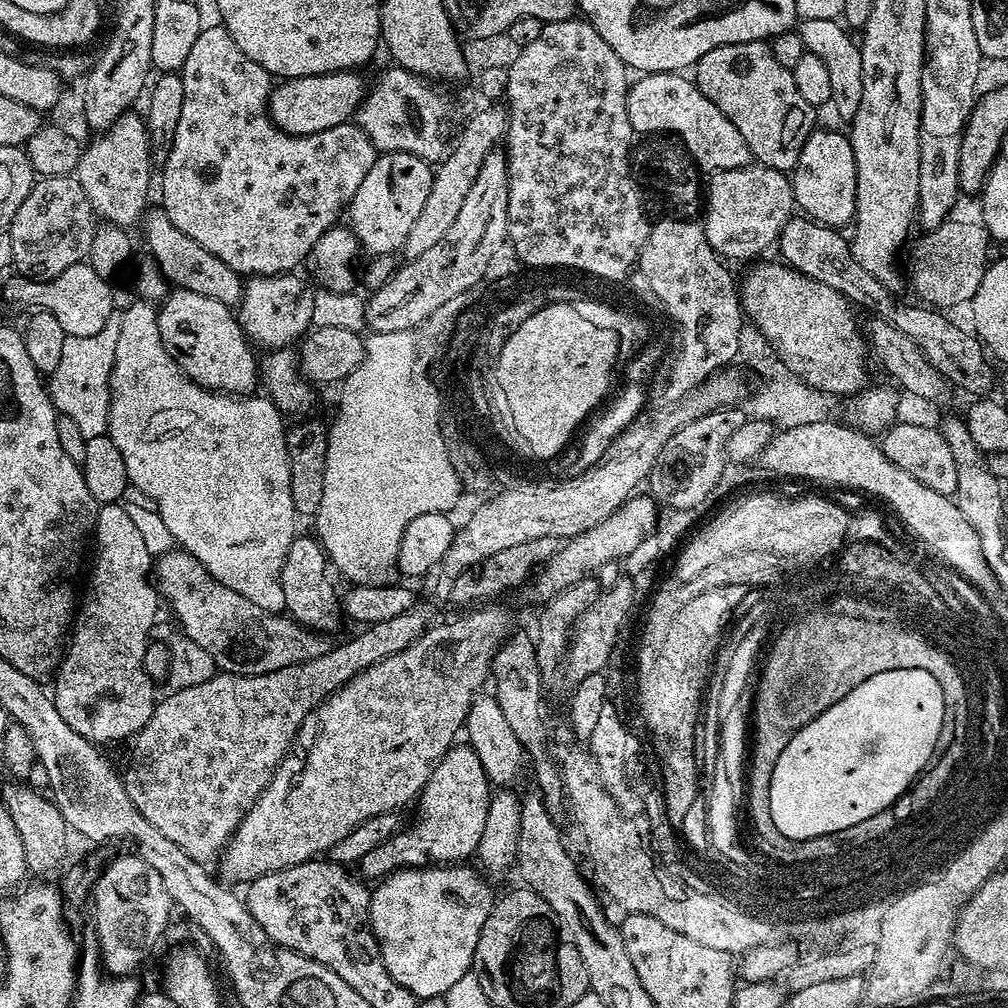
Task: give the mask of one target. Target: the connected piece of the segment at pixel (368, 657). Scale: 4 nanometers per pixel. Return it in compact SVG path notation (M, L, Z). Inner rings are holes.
M416 606L411 612L398 614L398 618L390 618L390 622L367 625L363 630L360 630L360 633L353 640L348 640L345 644L337 643L326 654L322 654L322 658L314 658L310 662L302 662L298 666L286 666L282 670L270 670L270 674L258 674L257 676L215 674L208 681L198 685L169 691L169 696L165 700L163 697L157 703L150 722L146 722L146 726L142 726L142 730L137 732L131 741L132 757L128 760L128 769L123 769L122 772L126 794L130 794L130 802L134 802L134 806L142 814L142 818L146 818L146 822L150 822L150 826L158 826L158 830L162 830L162 834L166 834L166 838L170 838L170 842L174 842L174 846L182 846L182 850L186 850L186 854L190 854L190 858L194 858L203 865L207 865L208 860L215 861L223 853L228 841L232 839L232 835L242 822L242 818L250 810L250 806L254 806L254 802L262 794L262 790L272 780L272 774L277 766L287 756L289 748L292 747L292 741L295 740L300 729L300 723L304 721L306 714L310 714L310 710L317 708L326 697L338 691L346 682L350 682L350 678L354 678L362 670L390 658L390 654L398 654L398 650L406 650L406 646L413 644L429 627L429 624L430 619L428 620L427 614L420 609L420 606Z

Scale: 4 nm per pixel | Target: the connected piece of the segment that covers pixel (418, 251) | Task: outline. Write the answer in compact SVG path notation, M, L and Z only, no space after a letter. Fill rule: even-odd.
M484 106L481 112L476 112L464 124L464 129L455 136L447 149L443 160L439 161L435 169L432 185L430 186L430 198L422 205L410 234L406 234L406 242L402 249L405 261L419 258L426 254L435 244L450 230L454 218L458 218L462 202L466 202L466 193L470 186L474 186L474 178L478 178L478 170L482 170L482 162L486 162L486 154L490 154L505 139L508 131L508 112L500 106Z

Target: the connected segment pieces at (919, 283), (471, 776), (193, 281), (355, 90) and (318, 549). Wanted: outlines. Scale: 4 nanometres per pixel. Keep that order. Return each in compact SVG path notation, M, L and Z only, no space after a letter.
M949 218L937 228L925 231L924 237L912 248L912 288L925 305L937 310L971 302L990 263L988 229L980 222L971 224L968 220L956 219Z
M457 743L455 746L449 748L448 753L444 755L435 766L432 767L430 778L424 784L424 788L420 791L418 803L415 805L415 807L417 806L416 821L414 821L413 824L409 826L409 828L408 825L401 827L400 831L397 832L395 836L391 836L389 840L382 842L382 846L374 846L374 850L370 850L370 854L366 854L364 857L362 857L358 862L358 869L360 868L361 872L359 872L359 875L363 877L365 881L379 882L383 880L385 876L388 876L391 874L391 872L396 872L400 868L427 868L429 866L443 866L446 864L464 862L469 858L475 857L478 842L482 842L482 829L486 826L486 814L488 813L488 807L490 806L493 795L494 792L490 787L490 781L488 775L486 774L486 770L482 768L482 762L478 762L478 754L467 743Z
M149 207L142 217L143 224L144 244L148 247L147 255L155 261L173 289L181 288L194 294L206 294L206 298L214 298L214 302L222 302L229 306L239 305L240 297L244 295L244 284L240 273L230 270L230 266L222 262L222 258L214 258L210 250L198 246L194 238L182 234L182 230L178 230L178 226L170 222L163 207Z
M359 71L351 72L327 72L326 74L314 74L313 76L289 76L281 79L273 87L268 96L268 117L276 123L286 134L291 136L309 136L318 134L322 130L330 130L339 124L347 124L356 115L356 109L360 101L364 99L366 80L360 77Z
M297 534L290 550L286 554L286 562L282 562L282 594L286 594L285 609L292 619L299 624L305 624L316 632L332 634L332 631L342 621L342 600L338 595L338 588L332 585L328 577L330 561L324 551L324 545L315 535Z

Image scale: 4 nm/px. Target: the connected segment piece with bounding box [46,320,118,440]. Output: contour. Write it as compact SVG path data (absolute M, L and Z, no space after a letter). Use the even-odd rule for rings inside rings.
M112 320L112 324L102 326L98 334L104 336L104 340L100 340L104 356L84 356L84 364L76 364L76 336L68 336L66 346L62 346L62 358L58 361L58 370L50 373L50 379L46 384L57 413L65 421L68 419L81 432L84 440L103 436L108 430L110 374L114 366L114 346L118 346L116 320Z

